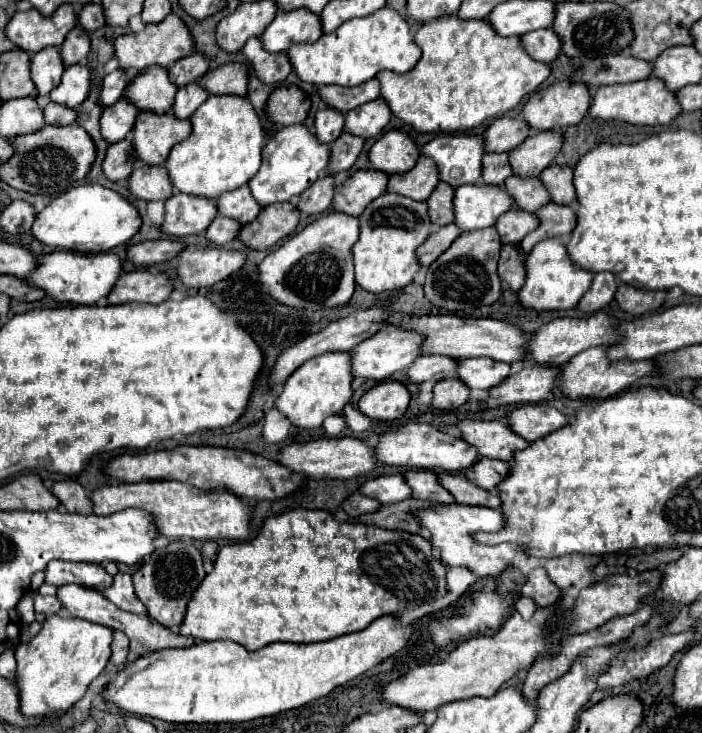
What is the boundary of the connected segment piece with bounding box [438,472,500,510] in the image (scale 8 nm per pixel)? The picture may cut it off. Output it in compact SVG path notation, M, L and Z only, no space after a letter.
M440 472L438 474L438 482L450 490L450 494L454 496L454 500L458 504L470 504L470 506L486 506L486 508L500 508L500 498L494 492L482 490L478 486L474 486L470 480L466 480L466 476L462 474L448 474L448 472Z

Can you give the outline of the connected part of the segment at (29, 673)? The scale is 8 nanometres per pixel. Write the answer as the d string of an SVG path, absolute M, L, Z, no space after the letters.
M58 614L48 616L42 630L28 644L16 648L18 660L18 688L20 706L26 716L50 716L60 710L72 708L88 686L102 674L110 658L110 644L114 630L102 624L90 624L80 618L62 618Z

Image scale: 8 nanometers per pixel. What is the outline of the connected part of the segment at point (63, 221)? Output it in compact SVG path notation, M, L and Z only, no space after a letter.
M84 184L60 194L42 212L38 212L32 226L32 234L42 244L52 248L98 254L126 244L140 230L140 226L142 218L138 214L138 208L122 194L100 184Z

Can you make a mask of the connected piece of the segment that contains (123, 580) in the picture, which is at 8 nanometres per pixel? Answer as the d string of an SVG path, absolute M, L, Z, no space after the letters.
M118 572L114 576L114 582L110 588L102 592L104 598L108 598L112 604L116 604L120 610L132 612L132 614L146 614L146 606L140 602L140 598L134 592L132 576Z

